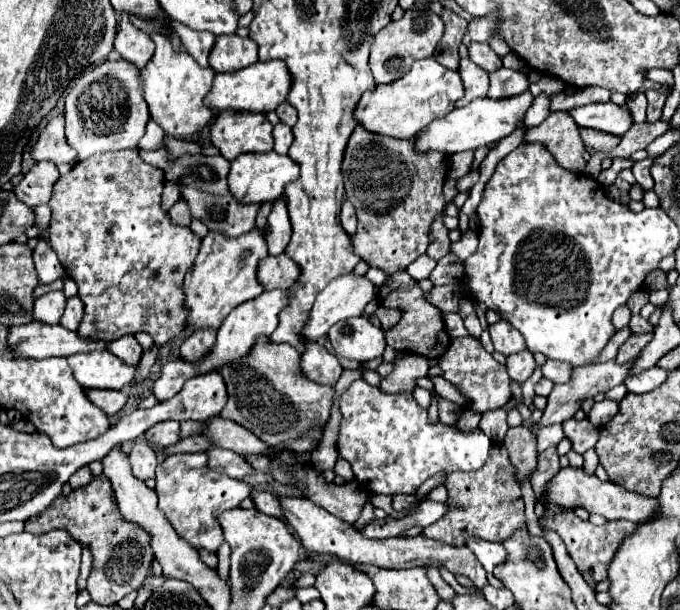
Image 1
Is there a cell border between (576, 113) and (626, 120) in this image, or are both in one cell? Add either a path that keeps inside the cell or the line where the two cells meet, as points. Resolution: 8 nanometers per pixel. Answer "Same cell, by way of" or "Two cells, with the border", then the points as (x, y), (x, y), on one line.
Same cell, by way of (591, 122)

